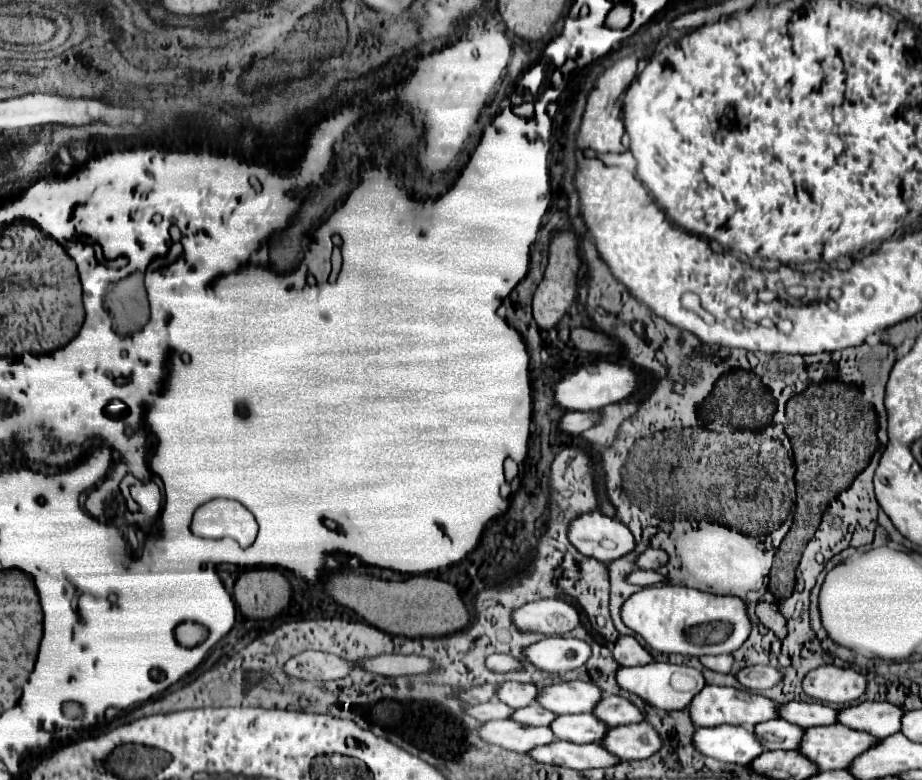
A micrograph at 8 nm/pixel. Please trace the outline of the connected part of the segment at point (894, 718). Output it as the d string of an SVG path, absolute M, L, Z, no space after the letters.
M860 702L838 710L836 720L848 728L886 738L898 732L902 710L890 702Z

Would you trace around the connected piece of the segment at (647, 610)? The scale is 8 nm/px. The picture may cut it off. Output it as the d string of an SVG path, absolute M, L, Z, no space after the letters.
M648 586L634 592L620 606L622 622L634 630L644 642L664 654L704 656L730 654L738 650L750 634L750 618L746 604L736 596L718 596L686 586Z

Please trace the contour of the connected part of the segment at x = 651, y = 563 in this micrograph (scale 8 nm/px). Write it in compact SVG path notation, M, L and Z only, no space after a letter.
M648 548L648 550L644 550L636 560L634 560L634 564L638 566L638 568L652 568L652 570L658 570L662 564L666 564L668 562L668 554L664 552L664 550L654 550L654 548Z

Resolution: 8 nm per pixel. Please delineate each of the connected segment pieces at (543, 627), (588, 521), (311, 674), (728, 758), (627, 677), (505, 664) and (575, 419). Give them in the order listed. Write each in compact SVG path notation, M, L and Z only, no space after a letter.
M546 598L516 608L512 612L512 624L522 632L560 636L576 628L580 624L580 616L570 604L558 598Z
M598 510L576 516L568 524L568 540L574 548L600 562L616 560L634 550L632 532L618 520L600 514Z
M302 652L294 658L290 658L284 664L284 672L288 676L300 678L300 680L334 680L342 678L352 670L352 666L328 652Z
M742 726L696 728L692 734L692 744L704 756L734 764L750 764L754 756L760 756L764 752L754 732Z
M650 662L642 666L620 666L616 670L616 682L622 690L632 692L640 696L644 702L662 708L662 710L682 710L686 704L690 704L692 696L696 696L704 688L704 676L702 672L690 668L690 666L678 666L678 664L668 664L668 662Z
M490 654L486 658L486 668L492 672L510 672L510 670L518 670L520 662L508 654Z
M564 412L558 428L570 436L580 436L586 428L598 422L598 412Z

